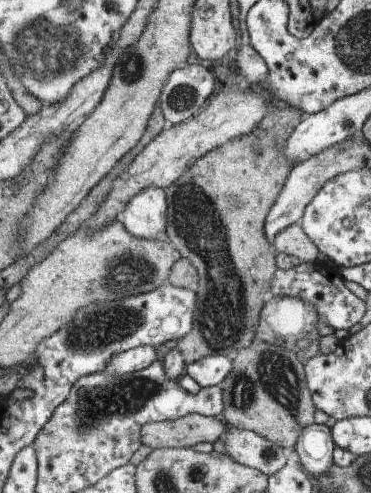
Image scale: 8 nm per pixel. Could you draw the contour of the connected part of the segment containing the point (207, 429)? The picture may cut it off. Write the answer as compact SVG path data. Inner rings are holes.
M198 413L181 419L151 422L142 429L142 444L151 450L159 448L194 448L203 442L214 444L228 428L221 417Z

